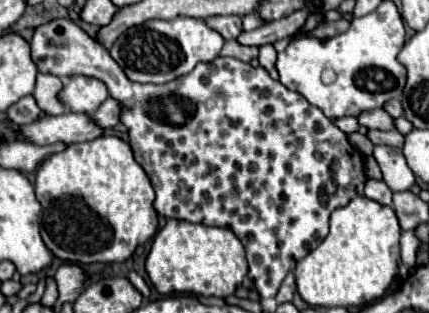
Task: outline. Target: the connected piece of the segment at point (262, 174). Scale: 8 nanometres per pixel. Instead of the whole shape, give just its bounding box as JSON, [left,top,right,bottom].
[30,19,366,297]

